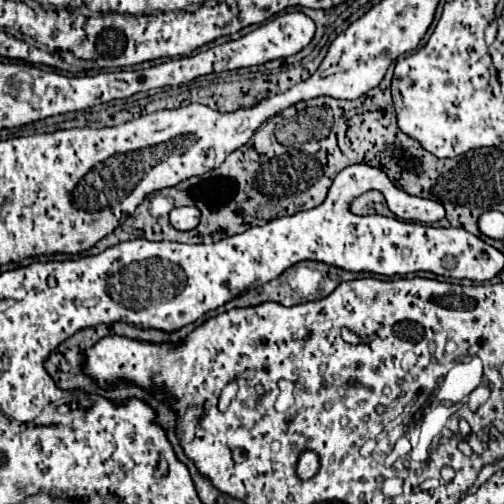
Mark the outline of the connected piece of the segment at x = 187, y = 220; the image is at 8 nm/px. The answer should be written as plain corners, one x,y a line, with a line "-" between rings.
185,206
185,208
173,208
169,214
171,226
175,230
193,230
199,224
199,210
195,206

